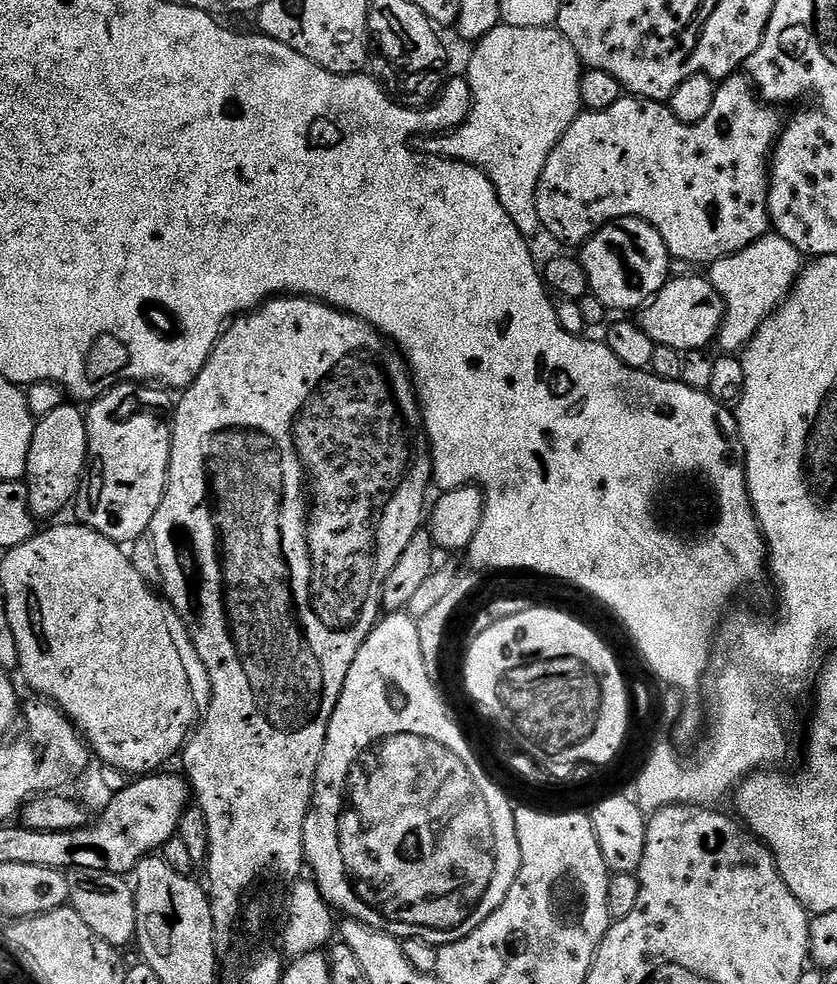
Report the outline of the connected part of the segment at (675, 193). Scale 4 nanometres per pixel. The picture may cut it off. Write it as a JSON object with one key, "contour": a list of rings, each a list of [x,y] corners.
{"contour":[[[733,74],[717,87],[714,94],[714,106],[710,106],[710,114],[697,124],[687,124],[673,114],[667,103],[659,100],[641,100],[639,98],[621,98],[601,112],[581,111],[580,116],[562,134],[562,138],[554,146],[550,158],[546,158],[546,166],[542,170],[542,178],[536,187],[536,205],[540,227],[545,233],[549,232],[560,244],[576,244],[582,246],[598,229],[609,224],[611,220],[621,220],[633,216],[645,220],[658,234],[662,234],[662,242],[666,242],[666,250],[673,261],[681,260],[684,264],[704,264],[711,266],[722,258],[742,250],[753,244],[758,238],[769,235],[770,221],[768,219],[768,173],[770,157],[774,141],[782,131],[782,119],[773,105],[762,102],[752,87],[752,81],[747,75]]]}

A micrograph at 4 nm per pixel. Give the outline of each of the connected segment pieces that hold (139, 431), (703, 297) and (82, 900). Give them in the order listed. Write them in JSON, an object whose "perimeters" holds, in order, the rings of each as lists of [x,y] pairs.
{"perimeters":[[[[129,382],[127,384],[118,384],[116,387],[108,389],[103,396],[91,401],[86,408],[86,419],[88,421],[88,463],[82,487],[74,500],[74,509],[76,508],[75,519],[83,524],[85,528],[94,530],[121,546],[128,546],[131,540],[138,539],[143,532],[145,535],[151,529],[152,519],[162,502],[164,491],[168,485],[168,467],[170,466],[172,440],[172,422],[170,417],[174,411],[174,400],[173,397],[170,398],[167,395],[171,396],[163,387],[149,386],[144,382]]],[[[703,275],[700,276],[680,276],[669,279],[668,283],[659,292],[657,296],[653,296],[643,308],[638,312],[638,323],[642,330],[646,330],[646,334],[650,334],[650,338],[654,343],[662,346],[670,346],[680,353],[698,352],[707,349],[708,343],[717,339],[720,323],[724,317],[724,307],[721,298],[717,295],[711,282]]],[[[72,870],[67,873],[70,894],[68,904],[102,938],[118,950],[124,950],[136,939],[136,894],[133,885],[125,877],[111,876],[108,872]]]]}

